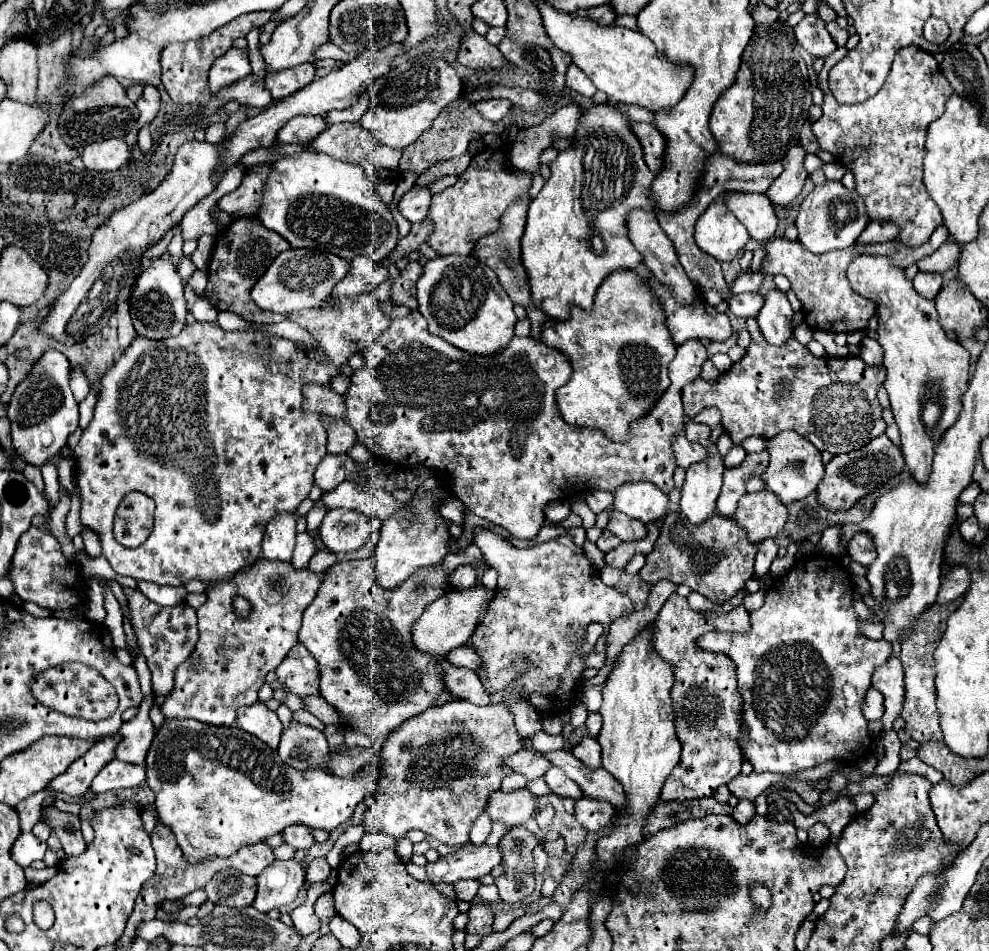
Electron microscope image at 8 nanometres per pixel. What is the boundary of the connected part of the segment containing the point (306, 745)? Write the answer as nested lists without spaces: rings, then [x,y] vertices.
[[[291,721],[281,735],[279,757],[283,763],[295,769],[311,769],[311,767],[327,767],[327,739],[321,731]]]

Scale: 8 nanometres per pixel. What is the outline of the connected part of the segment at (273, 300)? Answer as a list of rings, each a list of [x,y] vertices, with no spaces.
[[[289,249],[283,251],[283,255],[275,259],[275,263],[271,263],[263,279],[259,279],[259,283],[255,283],[255,287],[251,289],[251,295],[261,309],[287,315],[291,311],[319,307],[331,295],[333,287],[347,275],[347,271],[349,271],[349,261],[337,255],[307,251],[307,249]]]

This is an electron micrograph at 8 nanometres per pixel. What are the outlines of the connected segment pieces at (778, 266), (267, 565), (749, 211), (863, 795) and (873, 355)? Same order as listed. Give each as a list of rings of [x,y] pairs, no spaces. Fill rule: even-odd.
[[[939,227],[931,239],[927,243],[923,243],[923,247],[899,247],[895,243],[875,243],[875,245],[851,245],[849,249],[841,249],[841,251],[829,251],[823,255],[815,255],[811,251],[807,251],[799,241],[789,241],[785,237],[773,237],[767,245],[765,245],[765,259],[763,259],[763,271],[765,273],[781,273],[791,281],[791,289],[795,291],[797,299],[803,305],[803,315],[805,321],[811,329],[825,329],[825,331],[865,331],[867,323],[871,317],[875,317],[877,309],[875,303],[857,295],[847,277],[845,271],[849,267],[849,263],[853,261],[853,257],[857,255],[885,255],[889,257],[897,267],[905,269],[913,263],[917,263],[919,259],[931,255],[935,249],[939,249],[945,241],[949,239],[947,227]]]
[[[259,559],[257,563],[253,563],[253,565],[245,567],[245,569],[241,569],[239,573],[235,573],[231,579],[211,583],[211,587],[207,587],[207,591],[205,591],[205,593],[207,593],[207,603],[205,603],[203,607],[197,609],[197,617],[199,617],[199,633],[201,633],[201,637],[199,637],[199,647],[195,647],[195,651],[189,655],[189,659],[187,659],[187,661],[177,669],[177,673],[175,673],[175,689],[171,691],[170,696],[165,699],[161,706],[165,718],[185,719],[185,717],[189,717],[189,719],[197,719],[197,721],[201,721],[201,723],[209,723],[209,725],[233,725],[235,719],[237,719],[237,709],[239,709],[239,707],[245,707],[245,705],[253,705],[253,703],[257,703],[257,691],[259,691],[259,687],[265,683],[267,673],[269,673],[269,671],[275,671],[275,669],[279,667],[279,663],[287,657],[287,653],[291,651],[291,647],[297,643],[297,631],[299,631],[299,623],[301,623],[301,613],[303,613],[305,607],[315,599],[317,589],[319,589],[319,585],[323,583],[323,577],[325,577],[325,573],[315,573],[315,571],[311,571],[309,567],[295,569],[289,561],[285,563],[285,561]],[[235,595],[245,597],[245,599],[253,605],[251,615],[249,615],[247,619],[243,619],[243,621],[239,621],[239,619],[233,615],[233,609],[231,609],[231,601],[233,601]]]
[[[731,191],[723,201],[727,203],[727,209],[745,225],[751,239],[769,241],[775,235],[777,217],[765,195]]]
[[[861,791],[861,793],[857,793],[857,795],[853,795],[851,797],[851,803],[855,805],[855,809],[857,811],[865,811],[867,807],[871,807],[873,805],[873,795],[871,793],[867,793],[867,791]]]
[[[865,337],[861,341],[861,355],[859,355],[867,365],[883,365],[883,349],[881,345],[871,339],[871,337]]]

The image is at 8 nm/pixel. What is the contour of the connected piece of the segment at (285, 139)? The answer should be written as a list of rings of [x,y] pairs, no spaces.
[[[297,115],[295,119],[289,119],[285,127],[277,131],[277,141],[281,143],[297,143],[297,141],[311,141],[321,131],[327,129],[327,123],[323,117],[307,117]]]

